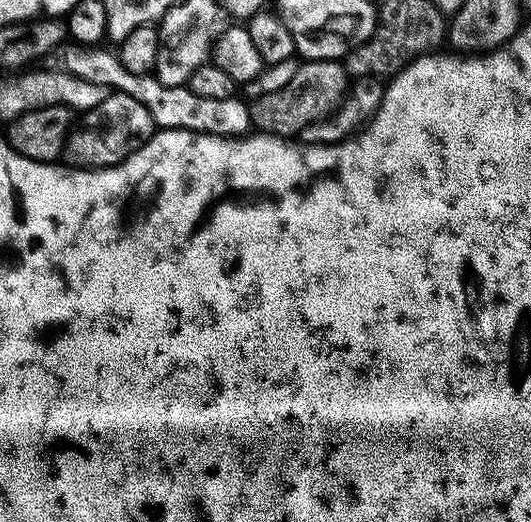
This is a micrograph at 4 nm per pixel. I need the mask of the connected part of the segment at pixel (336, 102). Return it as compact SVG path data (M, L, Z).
M310 60L301 63L296 69L294 78L286 82L274 94L255 97L251 101L252 128L269 136L296 138L311 124L329 119L350 91L348 69L343 63L335 60Z

